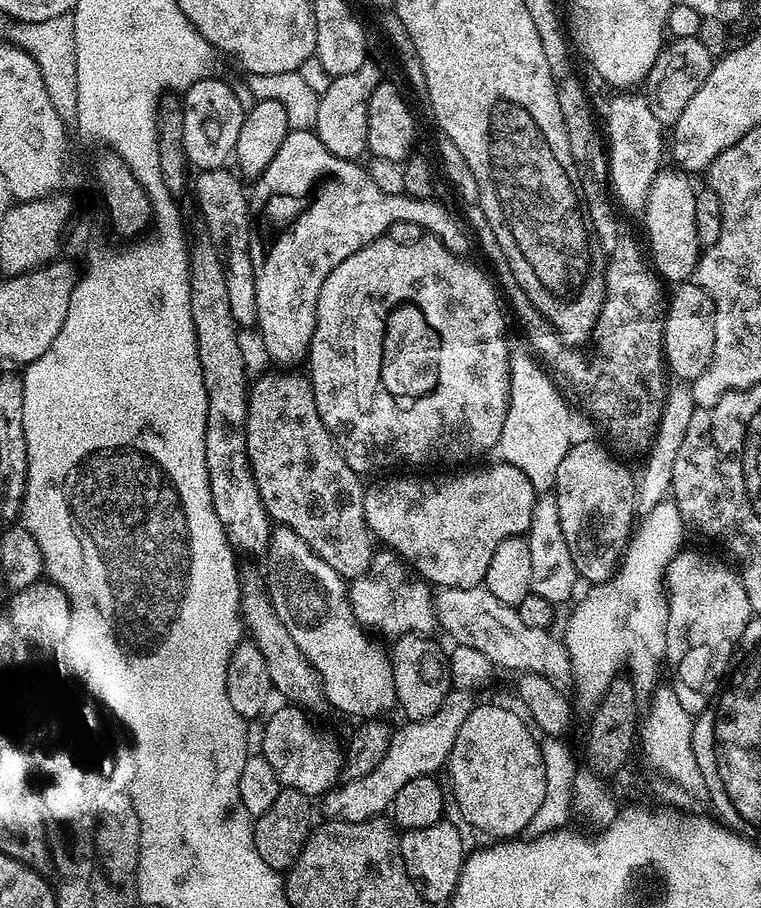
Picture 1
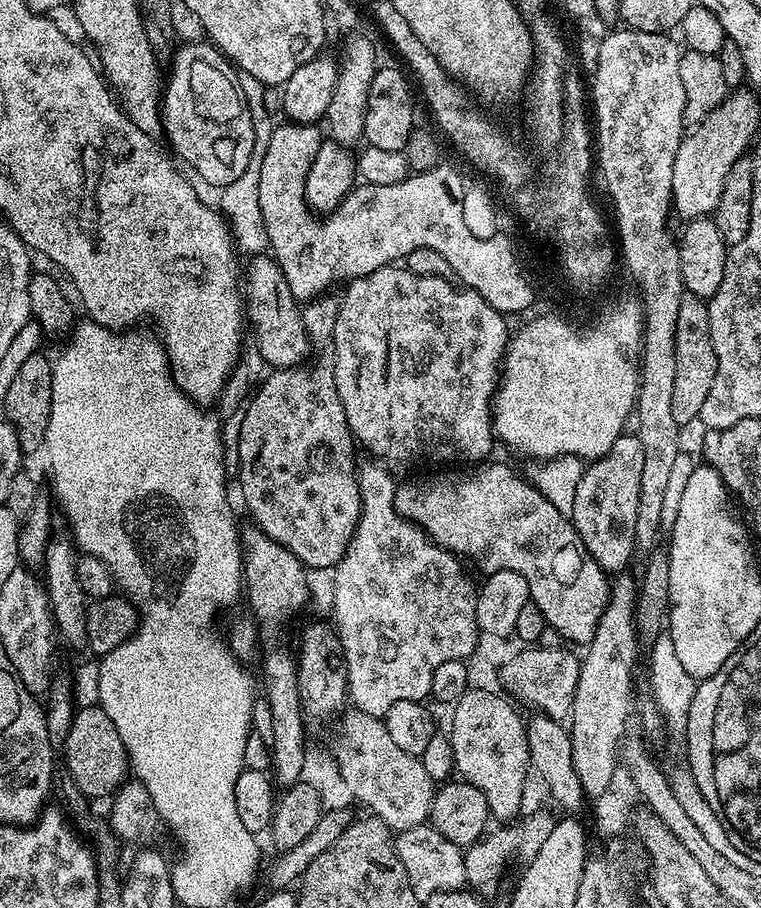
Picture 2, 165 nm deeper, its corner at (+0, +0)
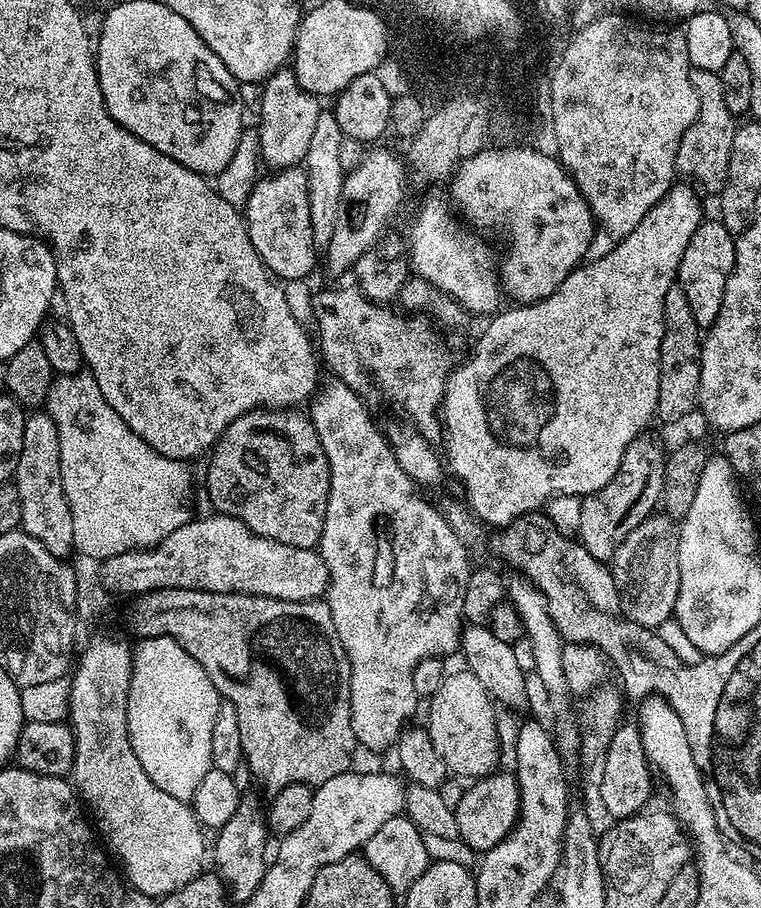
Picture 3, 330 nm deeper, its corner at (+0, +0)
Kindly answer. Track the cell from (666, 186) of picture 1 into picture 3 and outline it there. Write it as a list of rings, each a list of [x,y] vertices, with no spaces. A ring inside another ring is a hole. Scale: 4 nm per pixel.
[[[705,219],[694,230],[690,238],[690,246],[686,246],[686,254],[682,254],[678,287],[686,294],[686,302],[690,302],[690,310],[694,310],[694,318],[701,329],[707,330],[718,318],[718,310],[722,310],[722,294],[726,294],[726,282],[736,264],[736,240],[728,232],[719,219]]]

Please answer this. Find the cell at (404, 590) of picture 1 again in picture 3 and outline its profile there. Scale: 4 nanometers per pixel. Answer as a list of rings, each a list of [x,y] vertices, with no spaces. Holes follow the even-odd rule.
[[[335,378],[325,379],[319,385],[318,391],[310,401],[310,419],[318,438],[322,442],[322,450],[326,450],[326,458],[330,466],[330,494],[326,510],[326,522],[322,530],[322,538],[318,545],[318,553],[328,567],[329,578],[326,591],[326,602],[330,606],[330,614],[334,618],[334,630],[338,630],[338,638],[346,650],[346,658],[350,662],[350,710],[352,711],[352,725],[356,735],[356,743],[361,749],[369,748],[372,752],[384,752],[388,747],[399,741],[400,733],[404,731],[408,720],[416,712],[418,699],[414,690],[414,670],[423,659],[436,657],[448,658],[451,652],[455,653],[460,646],[460,634],[464,631],[466,619],[463,610],[463,600],[466,598],[467,583],[474,571],[474,563],[468,557],[469,545],[462,543],[458,534],[444,520],[443,511],[439,507],[427,504],[418,493],[417,485],[398,466],[398,458],[394,458],[391,448],[388,447],[388,438],[383,431],[376,429],[372,416],[368,413],[366,405],[360,401],[361,393],[351,388],[346,382]]]

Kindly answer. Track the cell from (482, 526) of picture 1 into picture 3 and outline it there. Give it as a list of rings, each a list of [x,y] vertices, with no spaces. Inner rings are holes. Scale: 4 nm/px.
[[[540,510],[527,512],[497,532],[500,533],[492,540],[497,554],[543,594],[554,626],[558,626],[569,645],[598,648],[613,665],[632,660],[636,672],[656,668],[648,645],[649,633],[625,613],[616,577],[605,561],[594,558],[579,539],[560,533],[551,518]]]

